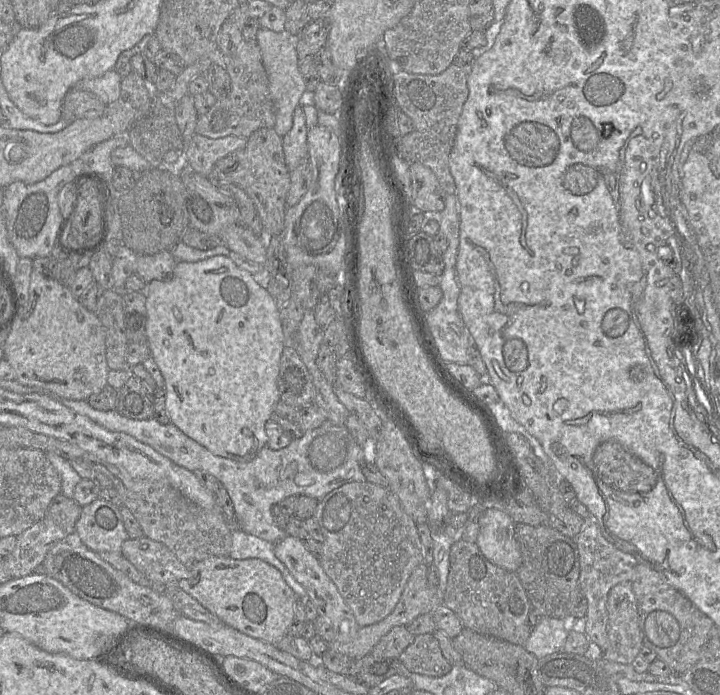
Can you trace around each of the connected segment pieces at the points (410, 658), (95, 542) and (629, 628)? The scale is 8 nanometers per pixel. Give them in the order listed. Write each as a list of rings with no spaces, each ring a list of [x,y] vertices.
[[[433,633],[414,636],[413,641],[400,654],[398,660],[404,672],[441,677],[448,674],[452,664],[443,656]]]
[[[100,498],[82,507],[75,533],[96,553],[120,553],[123,542],[129,539],[119,507]]]
[[[631,582],[615,585],[607,600],[607,648],[600,657],[631,664],[643,646],[636,598]]]

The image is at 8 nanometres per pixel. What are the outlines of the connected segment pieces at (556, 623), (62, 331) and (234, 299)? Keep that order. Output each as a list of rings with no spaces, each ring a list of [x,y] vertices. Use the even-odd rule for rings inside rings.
[[[542,616],[532,627],[524,648],[537,659],[543,658],[562,651],[568,633],[564,619]]]
[[[38,270],[31,272],[29,299],[21,308],[9,329],[4,345],[4,358],[13,368],[20,384],[39,387],[71,400],[87,400],[108,385],[110,368],[106,361],[105,328],[98,316],[87,310],[69,287]]]
[[[217,255],[197,262],[177,261],[169,279],[153,280],[147,284],[146,294],[146,339],[150,355],[158,365],[165,380],[166,412],[172,424],[186,436],[204,446],[214,455],[228,458],[237,462],[252,461],[260,450],[267,446],[268,437],[265,426],[280,401],[278,375],[280,358],[283,349],[288,344],[288,336],[281,321],[281,308],[274,298],[260,284],[260,279],[239,268],[228,256]]]

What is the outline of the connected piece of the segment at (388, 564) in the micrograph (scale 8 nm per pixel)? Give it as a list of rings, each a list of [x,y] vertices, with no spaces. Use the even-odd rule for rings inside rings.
[[[368,481],[349,482],[318,500],[313,516],[323,534],[320,564],[336,585],[360,627],[377,623],[398,603],[413,570],[424,562],[424,548],[416,522],[404,511],[388,487]]]

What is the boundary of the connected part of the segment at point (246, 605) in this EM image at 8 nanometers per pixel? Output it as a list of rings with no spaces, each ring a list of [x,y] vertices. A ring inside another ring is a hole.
[[[214,556],[194,563],[189,569],[190,578],[179,580],[177,585],[204,608],[216,615],[225,625],[247,636],[274,645],[287,635],[295,618],[295,604],[299,597],[285,582],[276,567],[256,558],[237,560],[229,556]]]

